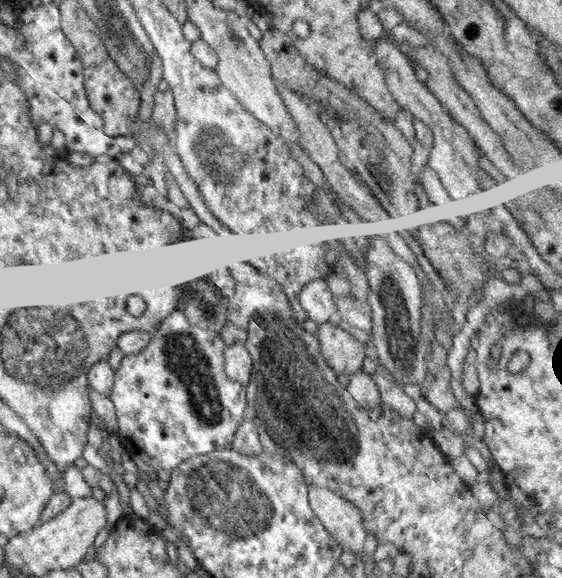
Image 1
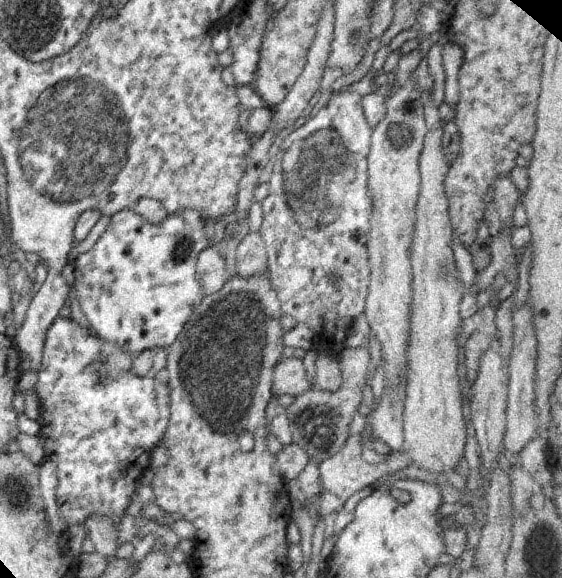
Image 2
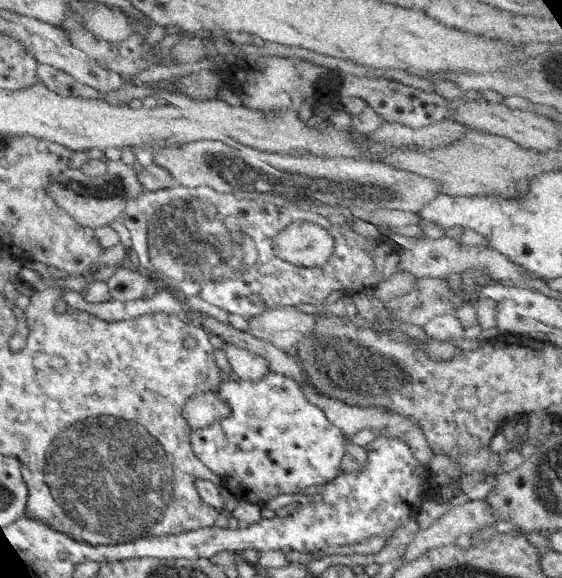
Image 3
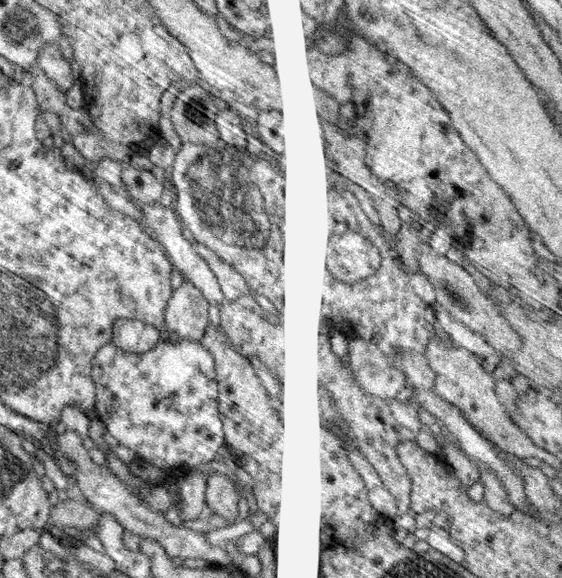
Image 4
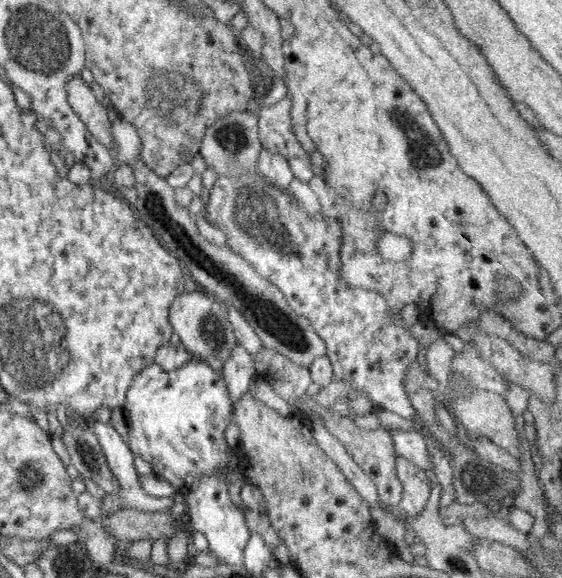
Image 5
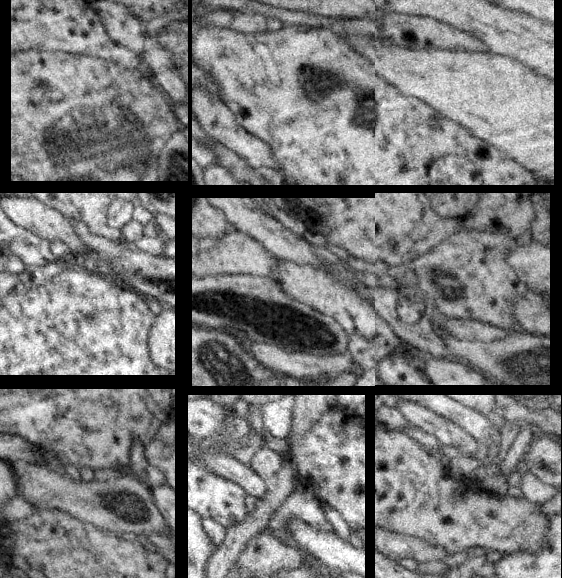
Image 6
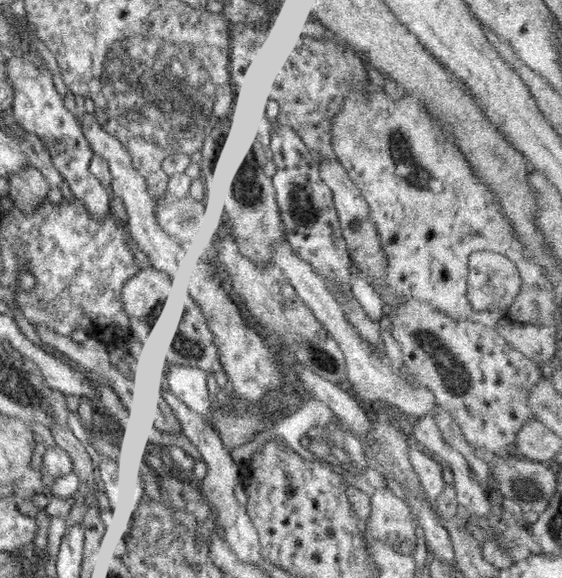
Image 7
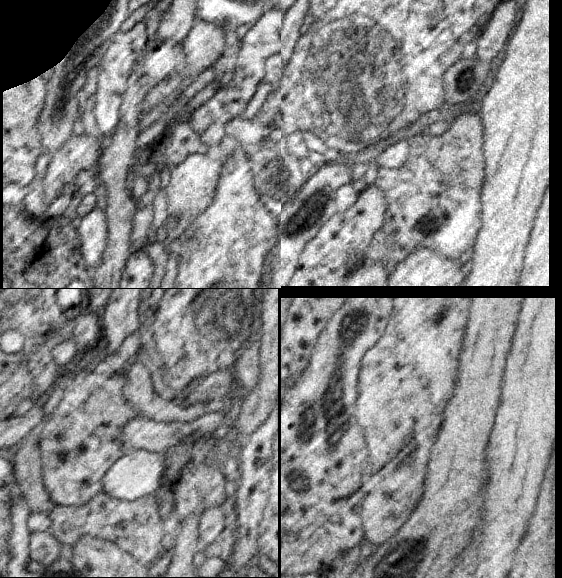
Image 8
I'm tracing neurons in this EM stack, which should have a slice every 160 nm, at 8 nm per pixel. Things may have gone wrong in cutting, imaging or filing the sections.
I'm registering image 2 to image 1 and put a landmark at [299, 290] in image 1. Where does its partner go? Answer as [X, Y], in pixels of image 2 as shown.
[299, 305]

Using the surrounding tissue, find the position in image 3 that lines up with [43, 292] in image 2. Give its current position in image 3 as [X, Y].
[255, 531]

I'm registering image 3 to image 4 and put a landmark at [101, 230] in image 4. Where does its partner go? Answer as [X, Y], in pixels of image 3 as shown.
[125, 343]

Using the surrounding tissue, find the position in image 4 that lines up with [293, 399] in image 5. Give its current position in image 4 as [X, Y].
[269, 390]

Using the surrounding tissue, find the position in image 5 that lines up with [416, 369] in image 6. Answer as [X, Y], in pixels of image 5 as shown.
[390, 436]

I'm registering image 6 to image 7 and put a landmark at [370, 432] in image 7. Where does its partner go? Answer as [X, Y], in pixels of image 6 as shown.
[401, 379]

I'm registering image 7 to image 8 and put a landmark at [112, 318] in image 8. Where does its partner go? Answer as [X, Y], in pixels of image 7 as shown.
[215, 444]

